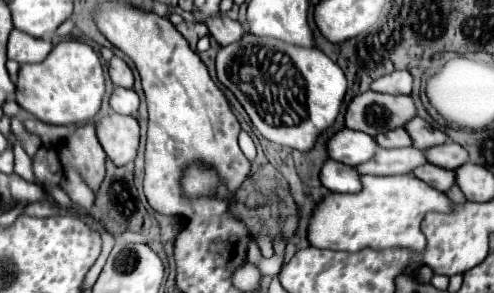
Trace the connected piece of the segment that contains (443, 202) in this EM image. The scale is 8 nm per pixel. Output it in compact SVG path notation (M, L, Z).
M412 174L406 176L362 176L362 190L358 194L326 194L312 210L308 222L308 242L316 248L328 250L344 250L344 252L360 252L364 248L394 248L404 246L414 252L422 252L426 246L426 238L420 232L420 222L426 212L450 212L452 200L444 192L438 192L418 180Z

